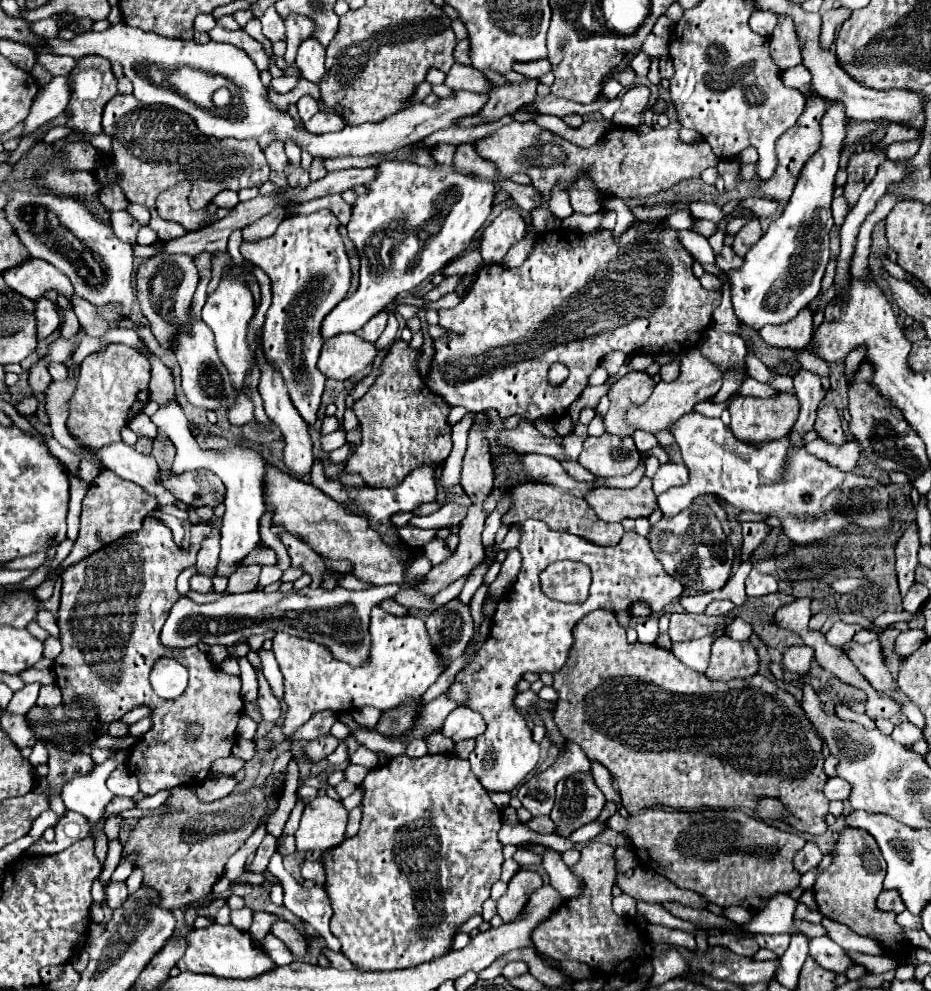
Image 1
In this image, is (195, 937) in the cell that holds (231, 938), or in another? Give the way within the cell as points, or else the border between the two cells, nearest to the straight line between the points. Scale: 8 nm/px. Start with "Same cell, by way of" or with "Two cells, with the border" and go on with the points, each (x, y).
Same cell, by way of (222, 951), (204, 947)

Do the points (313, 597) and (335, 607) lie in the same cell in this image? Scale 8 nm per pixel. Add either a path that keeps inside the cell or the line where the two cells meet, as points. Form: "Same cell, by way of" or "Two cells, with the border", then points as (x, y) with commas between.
Same cell, by way of (324, 602)

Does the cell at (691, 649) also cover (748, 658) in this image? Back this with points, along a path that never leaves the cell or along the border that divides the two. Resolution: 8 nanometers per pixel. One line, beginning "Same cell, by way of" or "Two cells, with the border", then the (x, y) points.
Two cells, with the border (705, 673), (705, 671), (708, 669), (709, 655), (711, 654), (711, 645), (713, 639), (716, 639), (719, 635), (725, 633)

